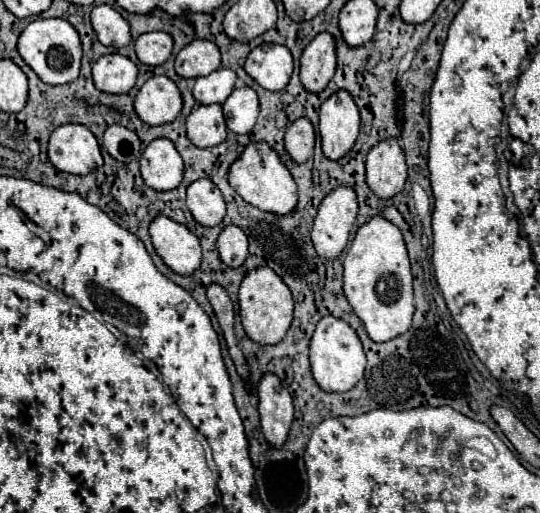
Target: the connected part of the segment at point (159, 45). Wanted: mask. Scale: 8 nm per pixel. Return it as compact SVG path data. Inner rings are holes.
M166 31L142 33L136 41L136 55L146 65L162 65L172 55L172 35Z

